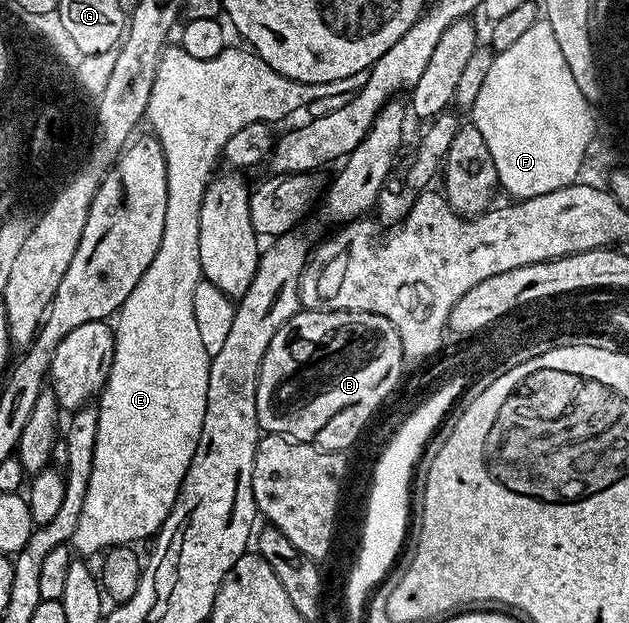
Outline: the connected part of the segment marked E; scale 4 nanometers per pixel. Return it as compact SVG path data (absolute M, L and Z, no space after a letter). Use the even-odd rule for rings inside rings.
M178 45L164 46L163 51L159 54L159 64L155 69L153 85L149 93L149 101L147 102L145 123L152 127L148 128L153 132L155 138L158 139L161 149L165 153L165 165L167 166L165 233L161 237L161 245L157 249L157 257L153 257L153 261L149 265L149 269L145 269L141 281L137 281L137 285L133 285L133 293L129 293L129 297L125 297L125 301L119 306L119 310L113 316L115 352L111 362L111 371L107 374L107 383L97 399L99 424L97 425L97 441L95 442L95 456L93 457L93 473L89 477L89 489L85 493L85 503L81 505L81 519L77 521L77 533L73 540L74 550L83 557L88 557L87 555L93 554L94 551L99 551L98 553L106 552L108 547L134 544L136 542L134 539L148 538L147 540L150 540L158 532L159 528L163 526L163 522L167 520L167 515L171 508L174 507L175 501L179 497L179 486L183 484L183 478L187 476L191 459L194 457L195 450L199 444L203 418L207 408L212 357L205 349L205 345L201 345L197 321L193 318L193 289L197 289L200 279L203 278L201 249L199 248L199 238L201 237L201 225L199 224L201 221L201 201L203 200L207 184L211 182L213 172L216 170L216 168L214 169L215 162L217 164L220 162L223 147L229 141L229 137L233 137L233 133L237 133L237 129L241 129L245 125L253 125L254 123L275 125L278 119L287 119L294 111L299 111L302 107L309 106L310 103L319 103L322 99L333 98L334 95L343 95L339 97L350 96L358 91L360 87L363 87L365 81L369 81L369 70L353 73L353 77L341 77L341 81L325 81L324 83L297 81L277 73L277 69L270 67L254 51L244 49L242 46L239 47L228 45L224 47L221 53L217 53L217 57L209 57L208 59L193 57L191 54L185 53L185 49Z

